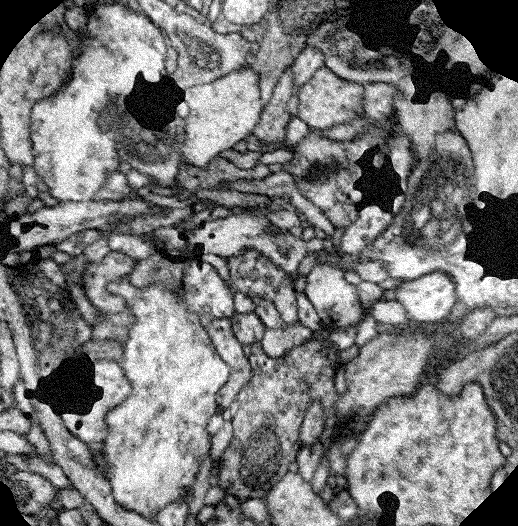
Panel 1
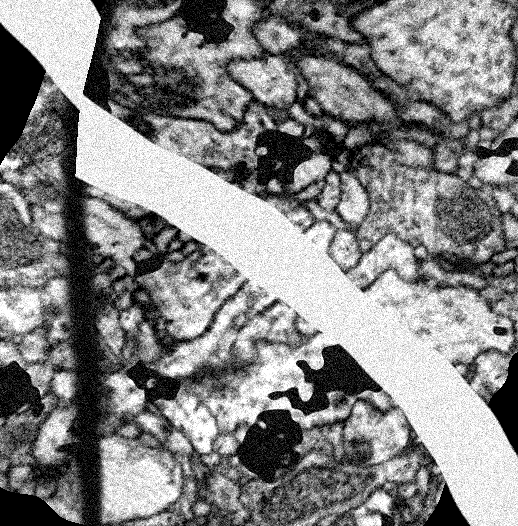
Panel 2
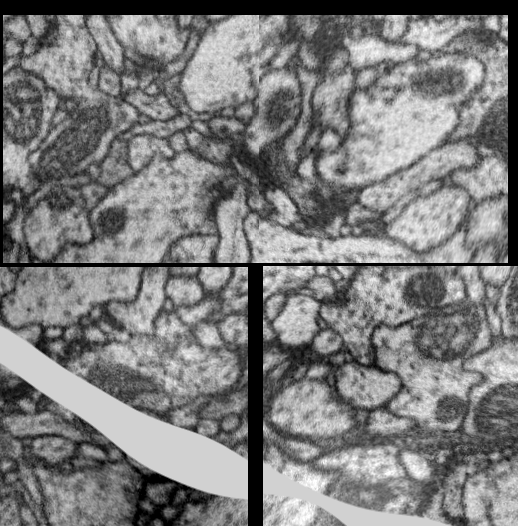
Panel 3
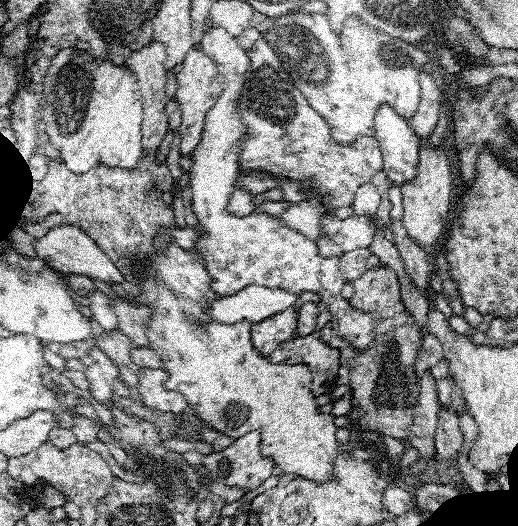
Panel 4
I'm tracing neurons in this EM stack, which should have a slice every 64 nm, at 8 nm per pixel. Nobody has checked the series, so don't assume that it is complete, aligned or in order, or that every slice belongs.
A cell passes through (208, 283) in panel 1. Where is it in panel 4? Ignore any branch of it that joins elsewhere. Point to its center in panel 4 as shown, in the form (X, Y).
(269, 334)

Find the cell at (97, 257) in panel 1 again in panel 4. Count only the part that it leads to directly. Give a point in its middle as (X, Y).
(146, 357)

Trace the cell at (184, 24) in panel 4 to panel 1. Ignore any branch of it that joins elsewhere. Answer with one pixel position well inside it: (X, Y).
(304, 65)

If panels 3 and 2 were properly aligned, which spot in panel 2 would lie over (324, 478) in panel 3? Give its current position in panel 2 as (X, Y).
(348, 18)

